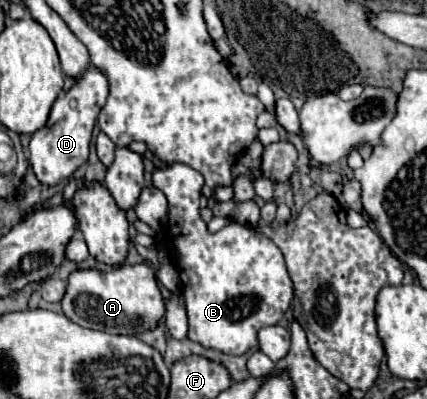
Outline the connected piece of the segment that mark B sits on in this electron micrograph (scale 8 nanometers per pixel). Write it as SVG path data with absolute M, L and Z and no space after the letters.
M174 163L156 169L152 181L166 195L168 221L178 229L178 233L172 233L172 251L188 311L188 339L230 355L256 351L258 329L276 325L294 297L282 251L252 227L234 221L216 233L208 233L198 205L204 177L188 165Z

